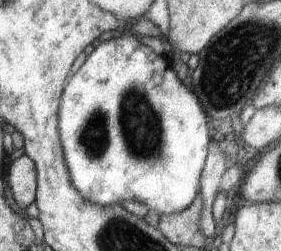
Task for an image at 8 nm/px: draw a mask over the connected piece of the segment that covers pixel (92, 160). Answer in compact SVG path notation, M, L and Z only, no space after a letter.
M129 30L125 35L110 38L110 40L100 43L87 54L87 59L79 70L68 76L59 103L58 131L72 185L88 201L107 206L113 203L121 204L124 200L134 200L144 202L151 210L155 210L160 215L179 212L194 201L197 191L200 190L201 173L208 155L208 146L212 140L211 134L209 134L209 116L197 100L197 95L188 83L179 80L171 62L165 56L156 54L151 47L141 43L135 38L135 33L132 30Z

